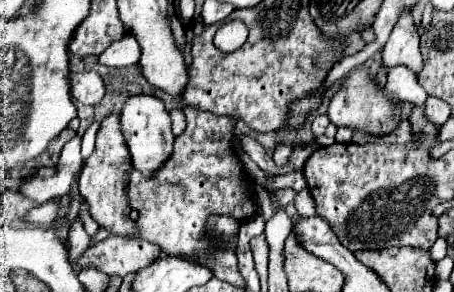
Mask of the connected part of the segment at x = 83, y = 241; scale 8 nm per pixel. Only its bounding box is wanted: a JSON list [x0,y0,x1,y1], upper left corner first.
[69,216,91,273]

